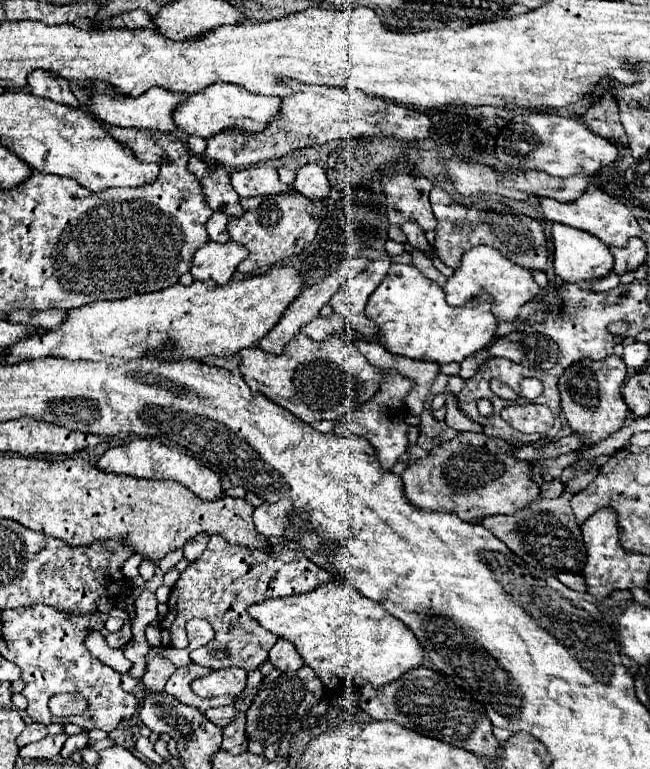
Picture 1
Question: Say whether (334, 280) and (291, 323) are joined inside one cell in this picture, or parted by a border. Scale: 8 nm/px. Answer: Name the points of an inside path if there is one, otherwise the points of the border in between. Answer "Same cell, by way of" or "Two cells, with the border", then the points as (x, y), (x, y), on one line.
Same cell, by way of (315, 304)

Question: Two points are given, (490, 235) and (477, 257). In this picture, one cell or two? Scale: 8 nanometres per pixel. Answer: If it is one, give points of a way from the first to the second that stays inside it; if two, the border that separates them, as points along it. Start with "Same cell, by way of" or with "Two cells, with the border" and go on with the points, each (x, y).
Two cells, with the border (455, 271), (460, 267), (464, 254), (476, 246), (491, 246), (500, 251), (500, 254), (503, 254), (508, 260)

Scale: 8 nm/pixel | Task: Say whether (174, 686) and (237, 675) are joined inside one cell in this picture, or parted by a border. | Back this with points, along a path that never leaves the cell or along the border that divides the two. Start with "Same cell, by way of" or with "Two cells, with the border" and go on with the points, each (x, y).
Two cells, with the border (214, 670), (207, 676), (194, 680), (191, 685), (192, 690), (200, 698), (205, 699), (225, 695), (227, 697), (237, 697)

